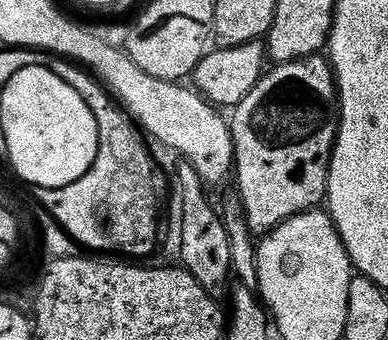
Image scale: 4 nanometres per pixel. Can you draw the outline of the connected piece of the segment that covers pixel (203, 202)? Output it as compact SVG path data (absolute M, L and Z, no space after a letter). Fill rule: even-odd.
M177 160L176 177L180 189L180 261L181 266L198 280L203 289L217 299L223 298L229 290L232 275L229 236L226 235L223 220L219 212L214 211L205 192L206 186L197 173L197 169L188 161Z

